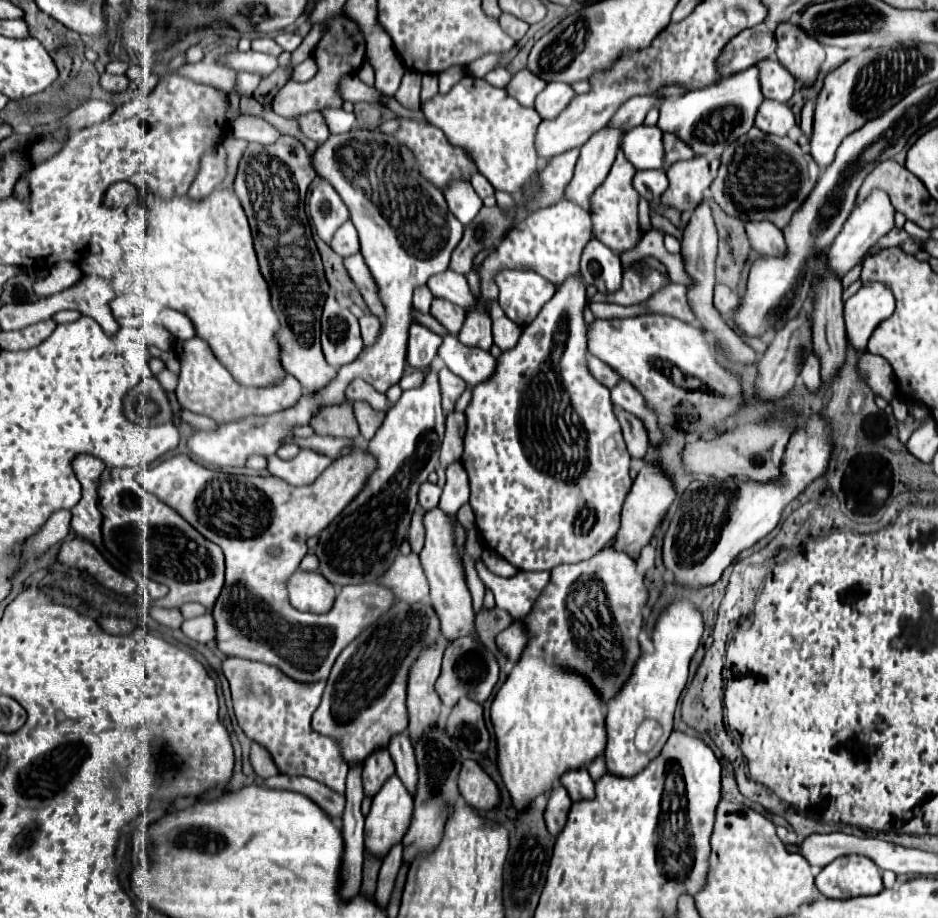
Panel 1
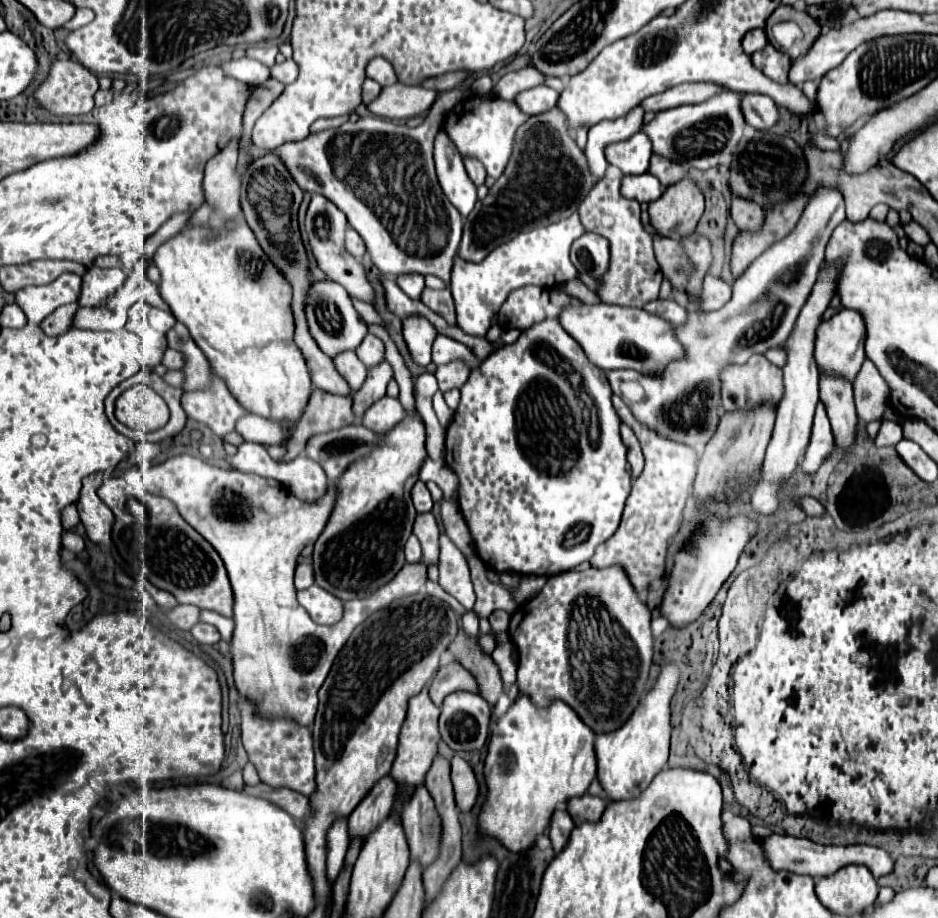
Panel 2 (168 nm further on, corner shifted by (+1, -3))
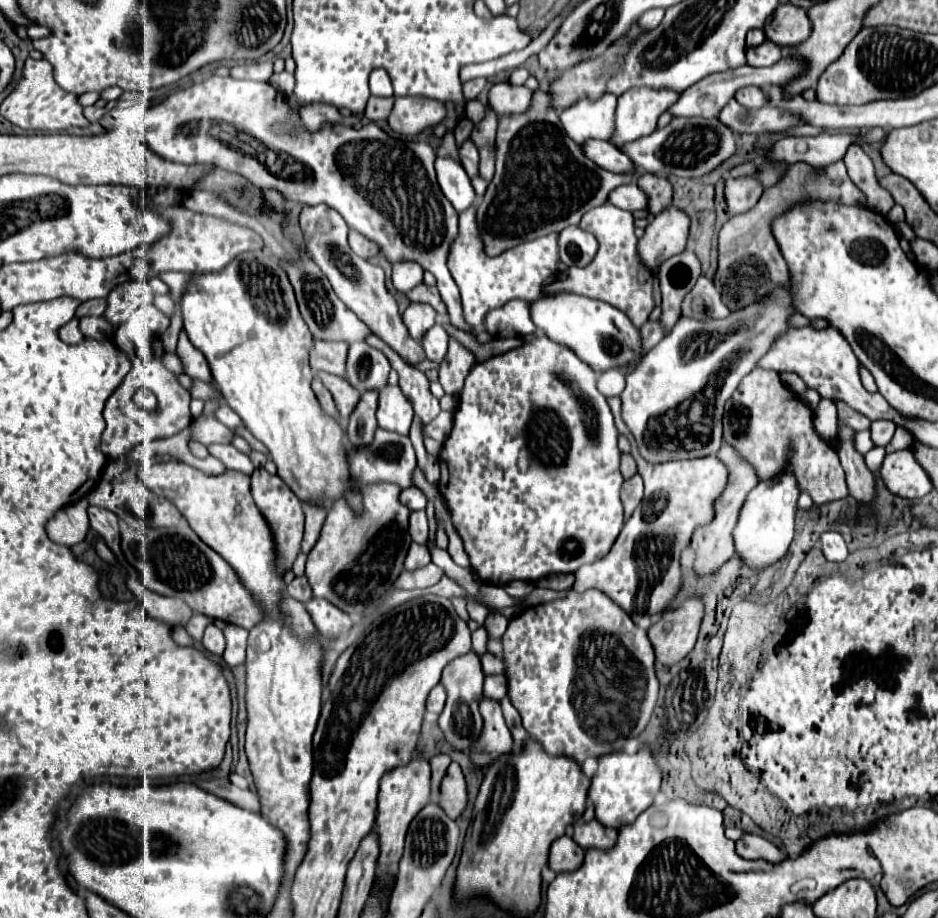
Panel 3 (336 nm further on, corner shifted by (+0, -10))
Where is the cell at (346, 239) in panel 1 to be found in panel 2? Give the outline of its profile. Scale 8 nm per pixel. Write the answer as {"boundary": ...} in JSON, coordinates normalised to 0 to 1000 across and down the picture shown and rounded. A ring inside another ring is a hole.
{"boundary":[[[375,248],[369,251],[369,275],[375,277],[377,281],[382,281],[382,283],[384,283],[384,281],[388,279],[388,275],[390,275],[386,259],[384,259],[382,253],[375,251]]]}

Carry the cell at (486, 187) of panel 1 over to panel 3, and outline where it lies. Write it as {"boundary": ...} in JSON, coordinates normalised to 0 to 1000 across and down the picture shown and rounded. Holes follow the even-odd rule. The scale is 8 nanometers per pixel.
{"boundary":[[[502,151],[494,154],[494,158],[489,160],[489,171],[491,171],[491,180],[496,182],[498,191],[506,193],[511,188],[511,167]]]}

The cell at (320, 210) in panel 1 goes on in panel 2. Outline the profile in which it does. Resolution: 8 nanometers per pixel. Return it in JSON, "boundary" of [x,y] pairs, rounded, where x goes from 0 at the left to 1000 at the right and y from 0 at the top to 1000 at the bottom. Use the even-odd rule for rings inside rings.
{"boundary":[[[335,211],[333,220],[328,224],[328,233],[326,233],[326,253],[328,253],[330,268],[333,268],[333,275],[335,275],[335,281],[341,290],[341,294],[348,296],[348,301],[352,305],[365,309],[373,322],[397,329],[399,318],[397,318],[397,312],[390,305],[386,288],[377,279],[369,277],[369,272],[367,272],[367,253],[369,253],[369,248],[371,248],[371,240],[369,240],[367,231],[360,229],[360,224],[356,224],[350,216],[345,216],[341,211]]]}

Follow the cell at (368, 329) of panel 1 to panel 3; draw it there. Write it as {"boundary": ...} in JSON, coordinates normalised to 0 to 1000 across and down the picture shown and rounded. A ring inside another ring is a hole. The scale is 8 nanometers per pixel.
{"boundary":[[[383,371],[372,378],[370,385],[370,415],[383,426],[389,428],[391,424],[406,424],[413,419],[417,398],[413,389],[393,378],[391,374]]]}

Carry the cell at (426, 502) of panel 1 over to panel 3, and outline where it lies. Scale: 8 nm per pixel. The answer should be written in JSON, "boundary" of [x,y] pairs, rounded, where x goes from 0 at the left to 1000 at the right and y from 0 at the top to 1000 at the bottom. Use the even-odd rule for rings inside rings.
{"boundary":[[[434,531],[434,533],[430,533],[428,539],[425,539],[425,546],[428,546],[432,552],[436,552],[438,557],[453,554],[453,550],[455,550],[455,544],[453,544],[451,535],[445,533],[445,531]]]}

